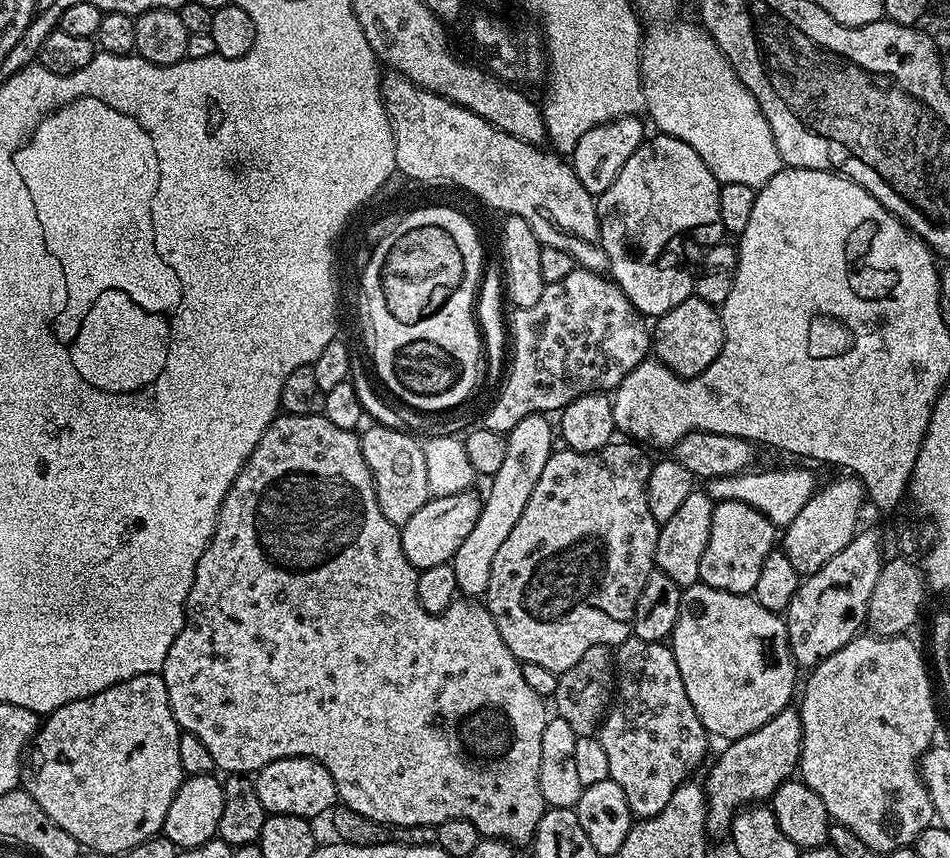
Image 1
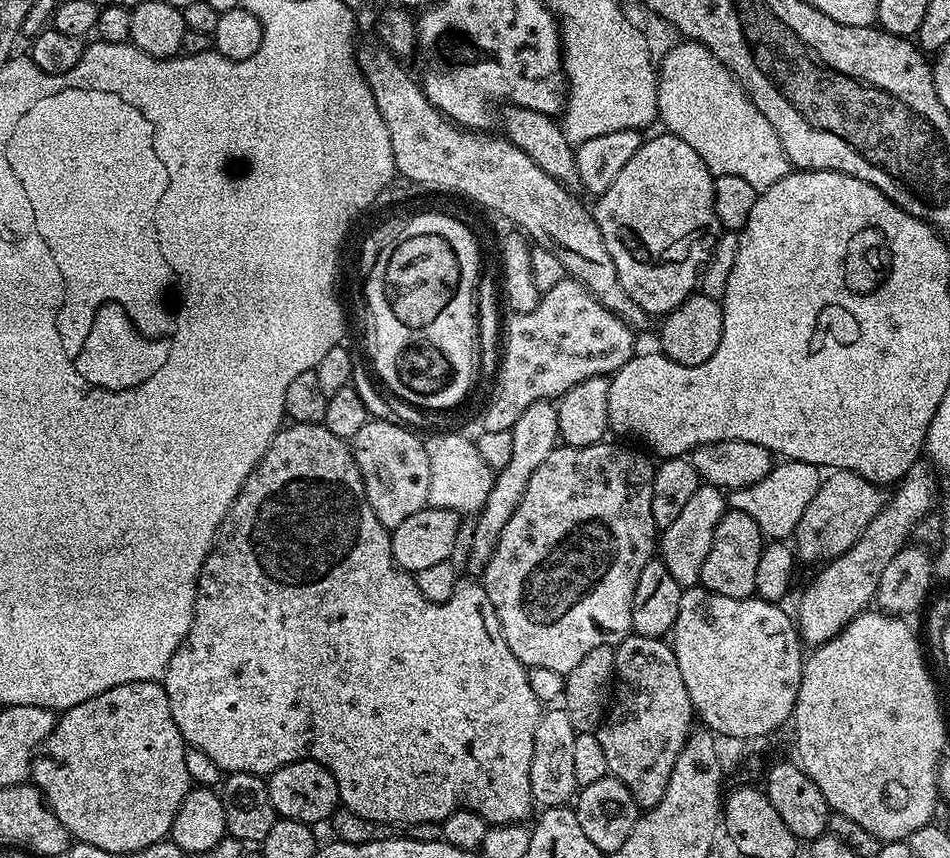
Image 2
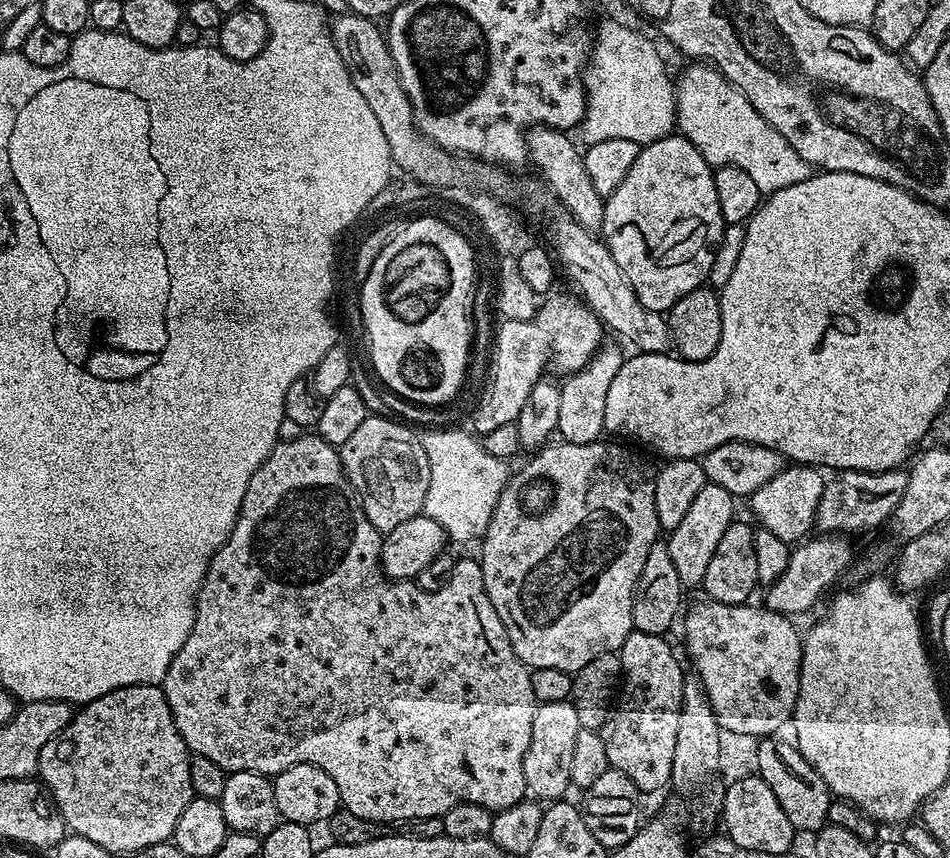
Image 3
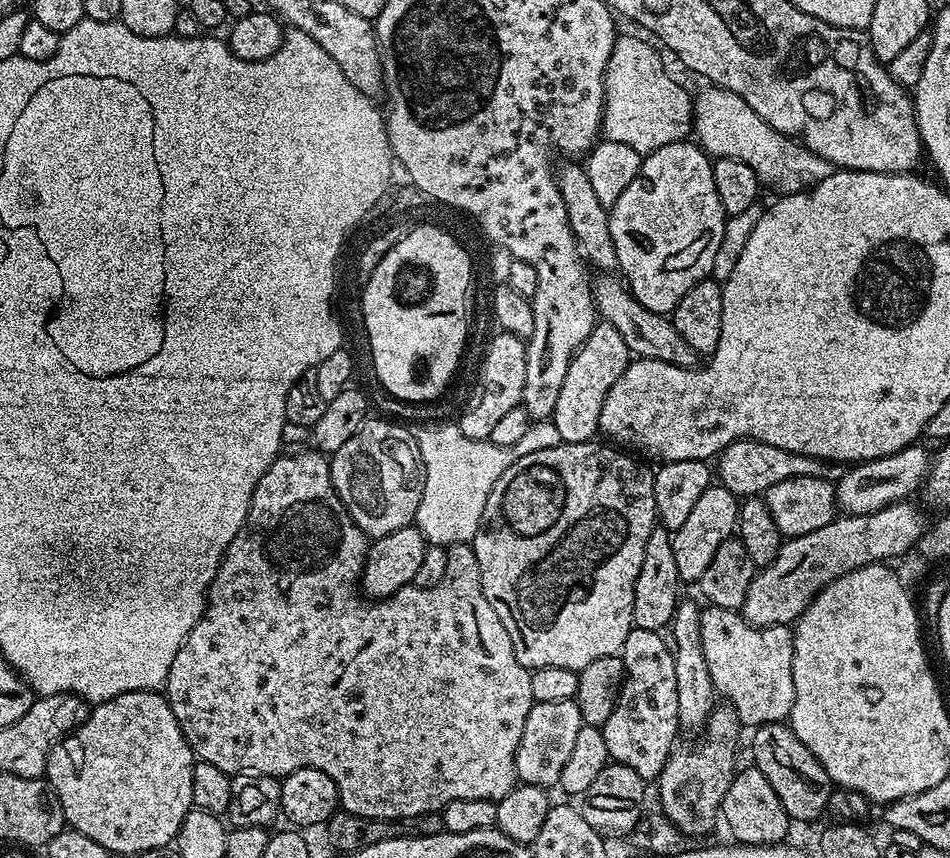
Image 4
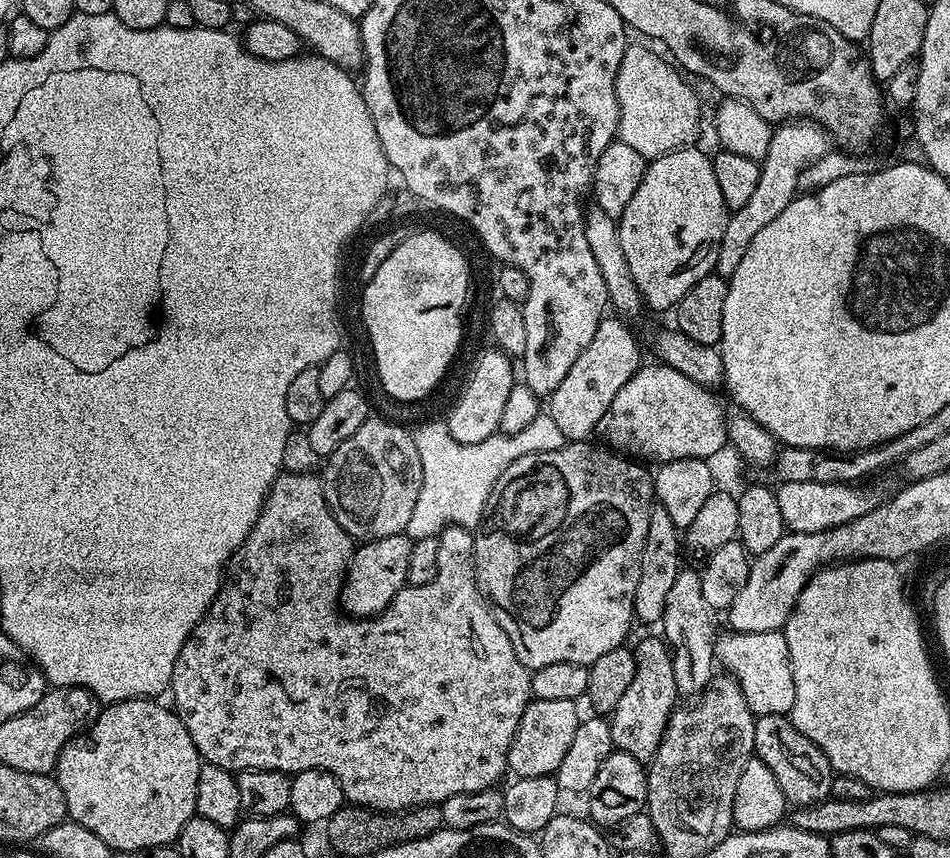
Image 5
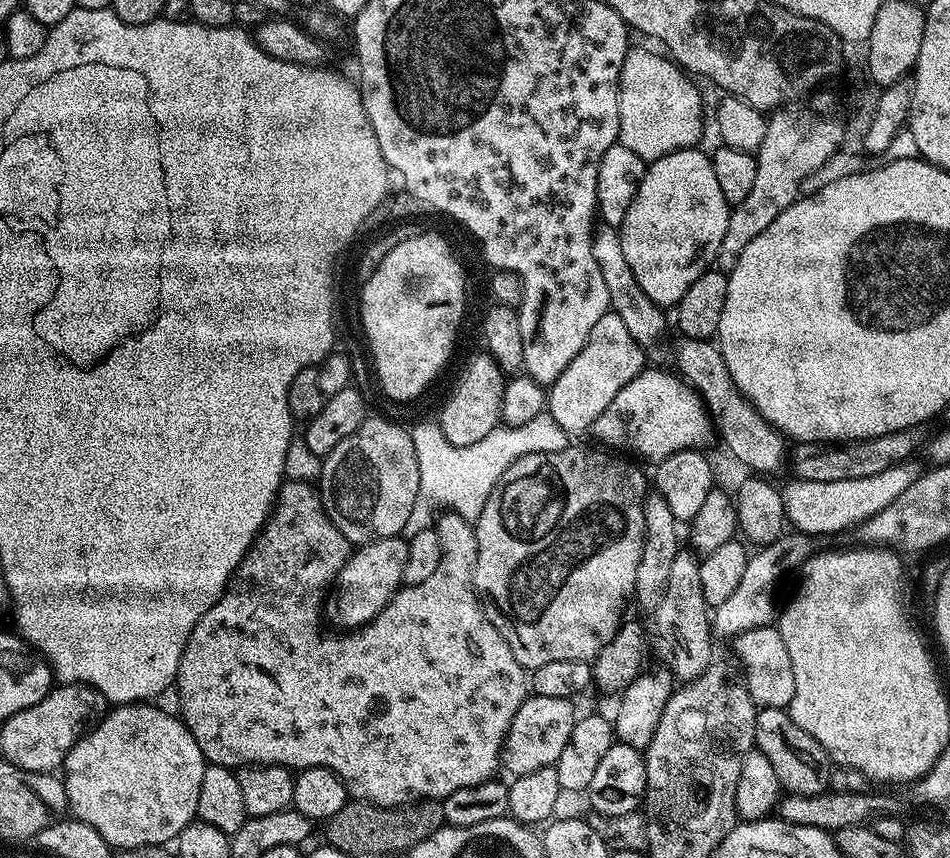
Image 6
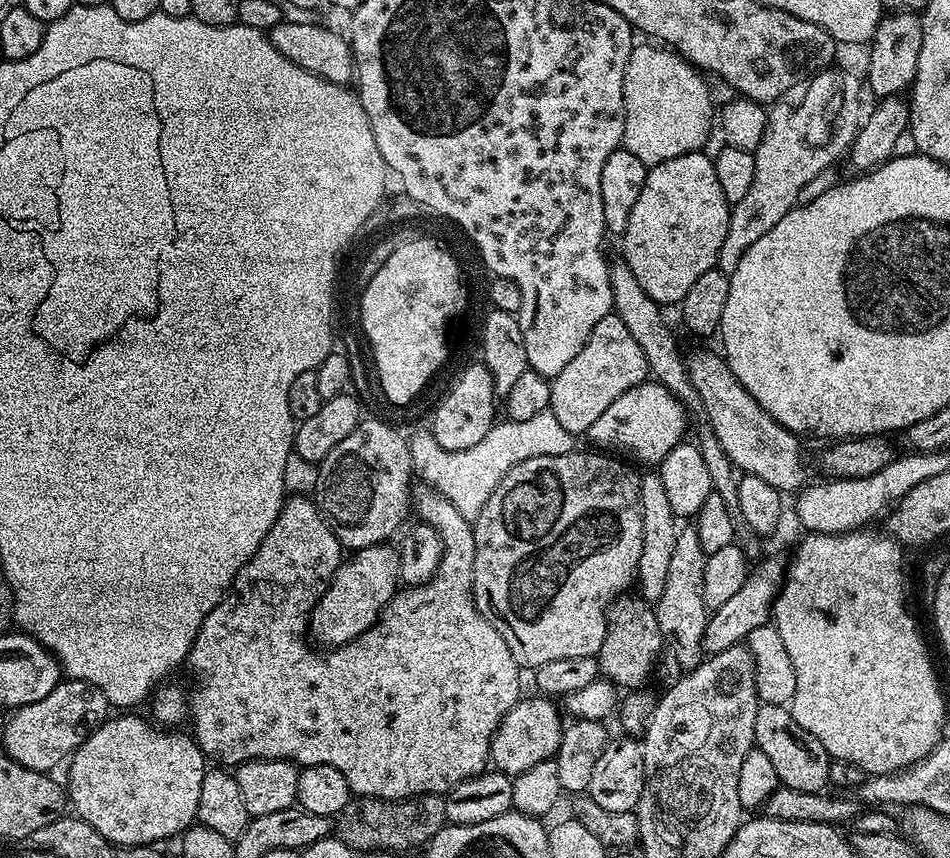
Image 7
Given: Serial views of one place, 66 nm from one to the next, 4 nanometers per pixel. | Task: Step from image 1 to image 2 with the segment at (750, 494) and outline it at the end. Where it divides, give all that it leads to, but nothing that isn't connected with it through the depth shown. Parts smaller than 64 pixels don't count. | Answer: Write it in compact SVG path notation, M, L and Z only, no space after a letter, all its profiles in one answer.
M781 459L773 463L770 474L760 482L754 482L745 488L734 488L727 493L726 504L733 512L750 514L754 522L764 531L769 541L787 541L795 537L798 522L802 522L802 514L806 514L806 506L810 506L814 494L818 494L822 472L817 465Z

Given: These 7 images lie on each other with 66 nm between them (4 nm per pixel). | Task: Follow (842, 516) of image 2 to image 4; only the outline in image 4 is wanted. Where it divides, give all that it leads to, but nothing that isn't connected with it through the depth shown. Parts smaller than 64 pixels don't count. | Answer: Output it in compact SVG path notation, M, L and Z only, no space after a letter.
M917 442L901 452L895 452L893 456L853 463L841 480L834 484L839 511L849 516L870 514L891 504L907 501L919 488L921 491L934 459L933 453L928 453L922 445Z

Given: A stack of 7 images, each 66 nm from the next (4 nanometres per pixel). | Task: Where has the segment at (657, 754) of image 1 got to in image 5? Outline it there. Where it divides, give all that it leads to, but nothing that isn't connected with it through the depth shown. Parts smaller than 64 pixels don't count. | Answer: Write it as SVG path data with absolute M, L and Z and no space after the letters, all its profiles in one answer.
M659 635L656 636L648 636L634 644L634 682L630 682L626 694L618 698L618 706L610 714L613 749L630 754L642 762L650 762L654 758L664 737L668 720L678 704L672 653L666 647L665 641Z

